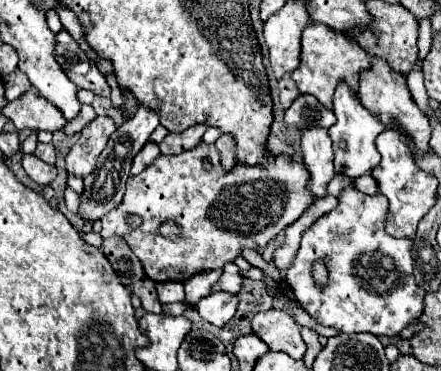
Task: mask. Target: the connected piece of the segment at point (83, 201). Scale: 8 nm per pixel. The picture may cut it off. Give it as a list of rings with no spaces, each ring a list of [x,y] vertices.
[[[138,107],[138,111],[134,113],[134,117],[130,117],[128,121],[124,121],[116,133],[112,133],[110,141],[106,143],[100,159],[96,161],[96,167],[92,173],[88,173],[82,181],[84,181],[84,191],[80,195],[80,207],[78,207],[78,217],[94,223],[98,219],[102,219],[106,213],[110,213],[112,209],[116,209],[122,203],[124,197],[124,187],[126,181],[130,177],[130,167],[132,167],[132,159],[134,155],[148,143],[150,133],[158,127],[158,119],[156,115],[152,115],[152,111],[144,111],[144,107]]]

